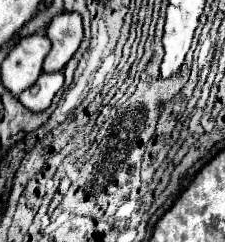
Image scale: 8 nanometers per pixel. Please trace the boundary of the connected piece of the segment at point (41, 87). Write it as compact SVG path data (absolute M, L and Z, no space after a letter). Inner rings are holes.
M43 72L31 88L19 94L19 102L31 112L43 112L49 108L53 96L61 90L63 80L65 80L63 72L53 72L53 74Z

